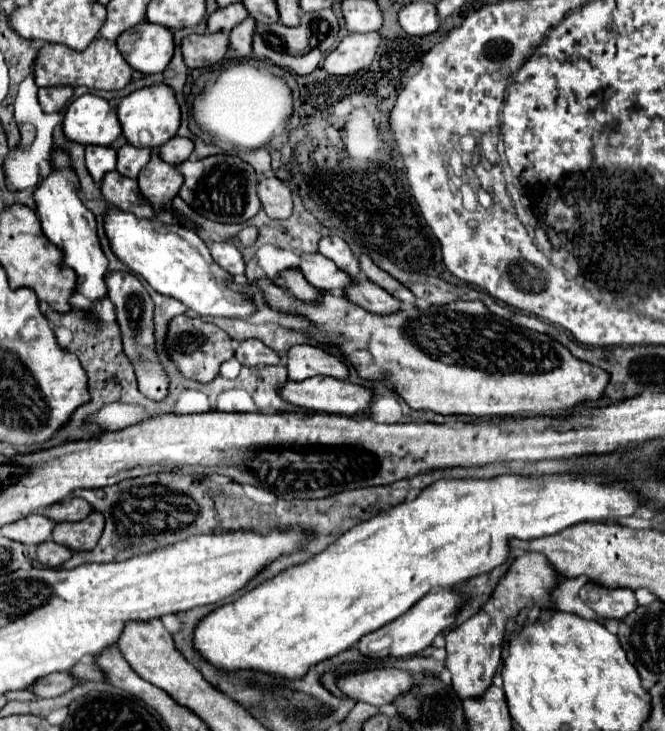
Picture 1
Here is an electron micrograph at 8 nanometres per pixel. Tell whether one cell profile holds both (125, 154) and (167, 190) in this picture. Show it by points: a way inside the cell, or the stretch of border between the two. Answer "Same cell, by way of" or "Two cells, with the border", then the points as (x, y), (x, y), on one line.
Two cells, with the border (137, 179), (138, 175), (140, 174), (140, 171), (148, 164), (148, 161), (151, 159), (152, 150)

